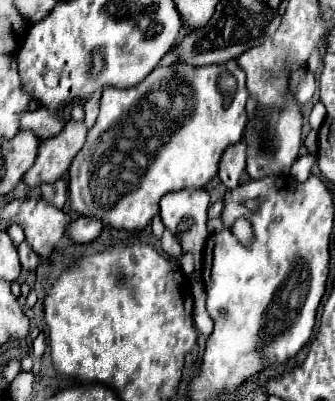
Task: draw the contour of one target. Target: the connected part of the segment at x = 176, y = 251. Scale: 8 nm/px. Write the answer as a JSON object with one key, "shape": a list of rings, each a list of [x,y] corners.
{"shape":[[[165,230],[163,238],[161,238],[161,248],[171,256],[171,258],[179,258],[183,254],[183,248],[181,248],[181,242],[169,232]]]}

